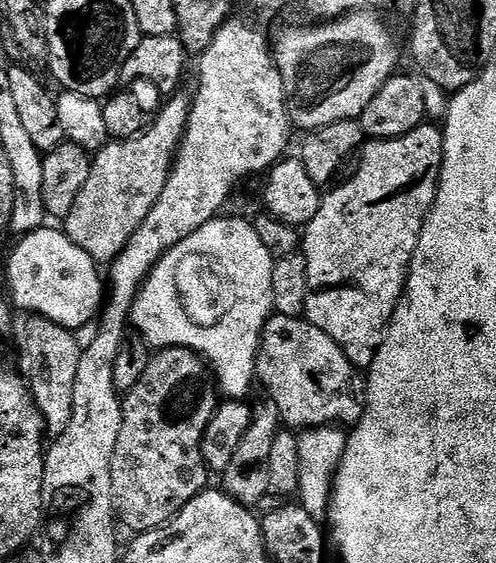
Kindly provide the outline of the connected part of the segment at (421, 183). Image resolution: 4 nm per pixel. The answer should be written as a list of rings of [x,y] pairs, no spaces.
[[[436,124],[420,125],[415,127],[415,131],[395,139],[366,140],[353,178],[342,189],[330,188],[330,193],[322,196],[315,219],[311,219],[311,223],[303,229],[303,252],[309,280],[304,318],[319,327],[319,331],[331,335],[354,367],[368,367],[379,351],[389,321],[401,301],[413,252],[437,194],[445,135],[433,125]]]

